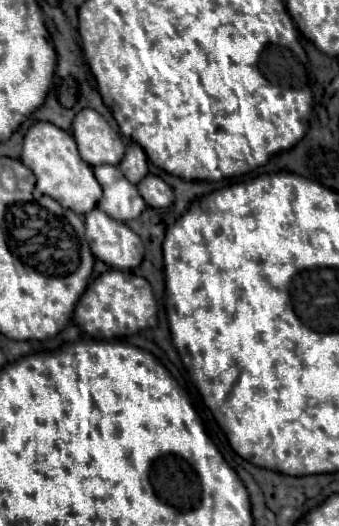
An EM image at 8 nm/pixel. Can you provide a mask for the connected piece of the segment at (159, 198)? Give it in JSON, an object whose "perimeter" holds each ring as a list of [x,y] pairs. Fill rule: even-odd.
{"perimeter":[[[146,175],[138,183],[138,191],[150,207],[170,207],[174,203],[174,191],[158,175]]]}

